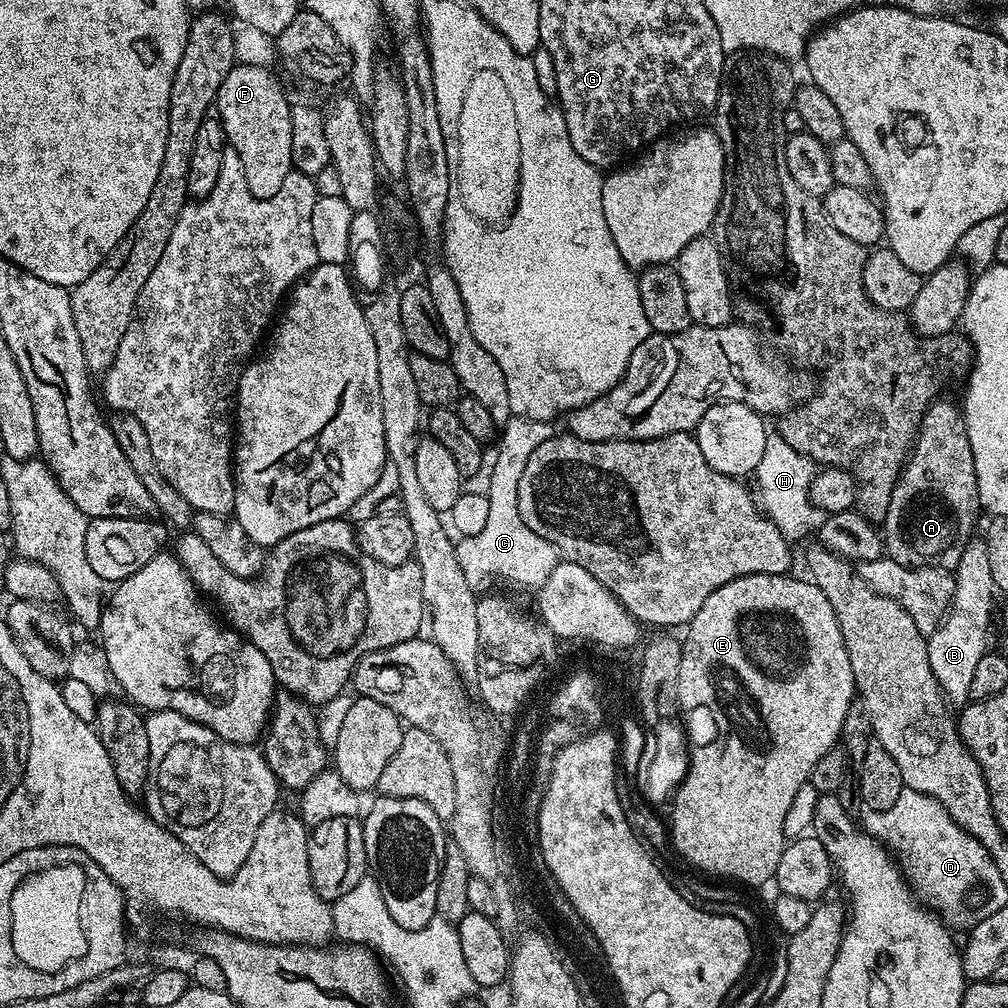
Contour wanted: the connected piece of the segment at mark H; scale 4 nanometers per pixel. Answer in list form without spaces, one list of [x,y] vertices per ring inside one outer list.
[[[779,434],[769,435],[766,442],[766,451],[762,454],[762,462],[758,462],[754,479],[760,487],[758,500],[763,511],[780,530],[789,542],[797,542],[808,531],[819,529],[826,516],[812,502],[812,479],[818,471],[817,465],[804,456],[790,442],[786,442]]]

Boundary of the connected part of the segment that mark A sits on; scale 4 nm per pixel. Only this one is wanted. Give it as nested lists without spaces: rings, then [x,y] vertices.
[[[947,398],[935,400],[928,408],[920,432],[916,435],[907,464],[894,486],[886,518],[882,522],[882,539],[887,555],[899,564],[913,566],[955,566],[968,541],[973,539],[976,519],[982,516],[978,478],[974,470],[974,450],[970,450],[964,413]]]

